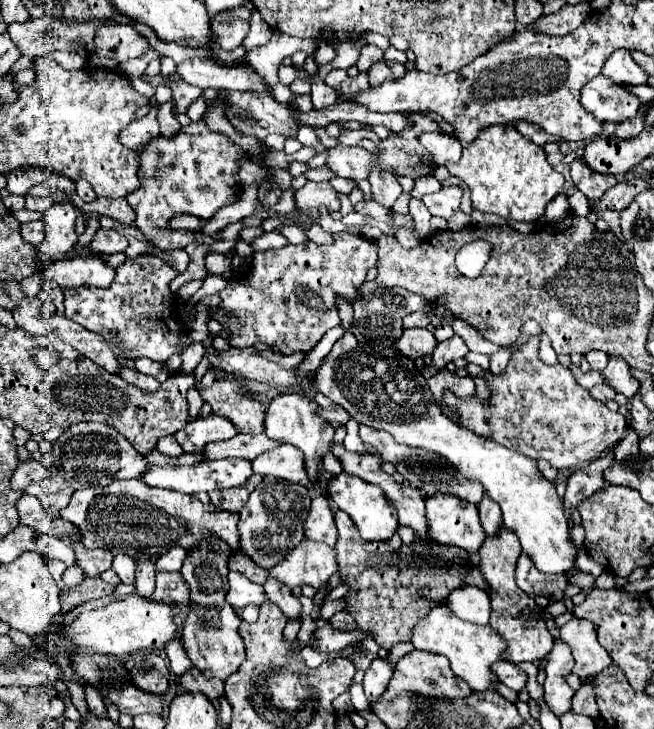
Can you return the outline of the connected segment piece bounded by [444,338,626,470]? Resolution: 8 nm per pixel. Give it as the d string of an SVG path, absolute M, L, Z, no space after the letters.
M530 338L520 350L512 352L506 374L494 376L476 364L468 366L470 376L484 376L492 390L492 406L484 408L480 400L456 398L446 392L444 402L456 408L460 424L476 434L490 438L506 448L512 448L534 460L548 460L554 468L580 470L594 462L600 454L614 450L626 432L626 418L620 412L610 412L602 402L594 400L588 390L574 382L572 372L554 364L548 366L538 358L540 338Z

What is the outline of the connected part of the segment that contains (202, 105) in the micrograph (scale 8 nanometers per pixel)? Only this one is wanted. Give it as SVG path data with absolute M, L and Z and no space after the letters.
M199 98L190 105L187 110L187 116L191 119L192 122L197 122L202 117L206 107L207 105L205 100L203 98Z

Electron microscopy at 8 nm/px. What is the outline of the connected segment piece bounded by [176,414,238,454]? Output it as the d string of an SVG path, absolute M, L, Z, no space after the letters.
M210 414L208 418L188 422L184 426L184 430L180 430L176 434L176 440L184 448L184 452L194 454L194 452L202 452L204 446L210 442L230 440L236 434L238 434L238 430L232 426L232 422L228 422L228 418Z

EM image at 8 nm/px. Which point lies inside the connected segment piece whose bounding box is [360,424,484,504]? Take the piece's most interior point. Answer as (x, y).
(428, 472)

